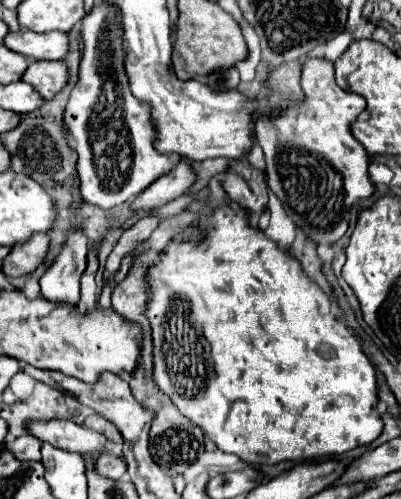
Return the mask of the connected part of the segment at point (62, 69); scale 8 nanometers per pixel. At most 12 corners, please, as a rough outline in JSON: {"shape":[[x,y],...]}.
{"shape":[[32,62],[22,80],[50,100],[68,84],[64,62]]}

